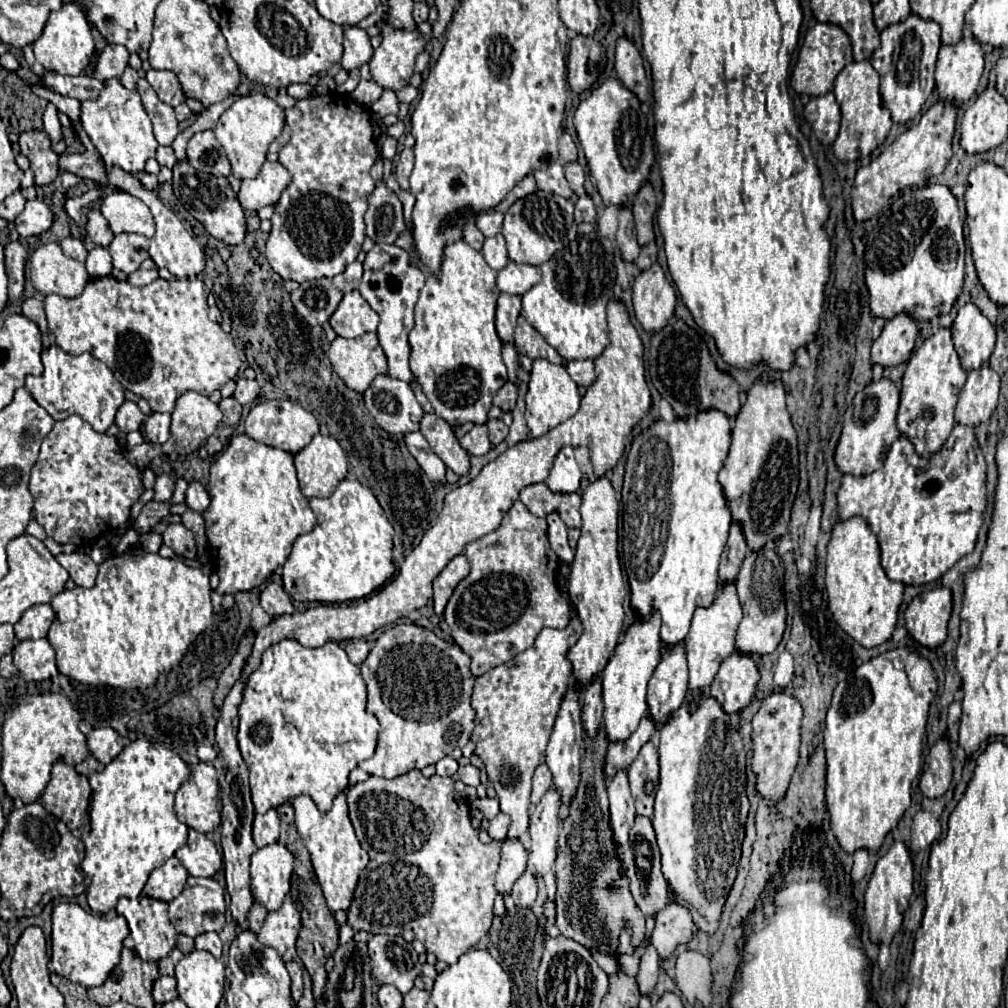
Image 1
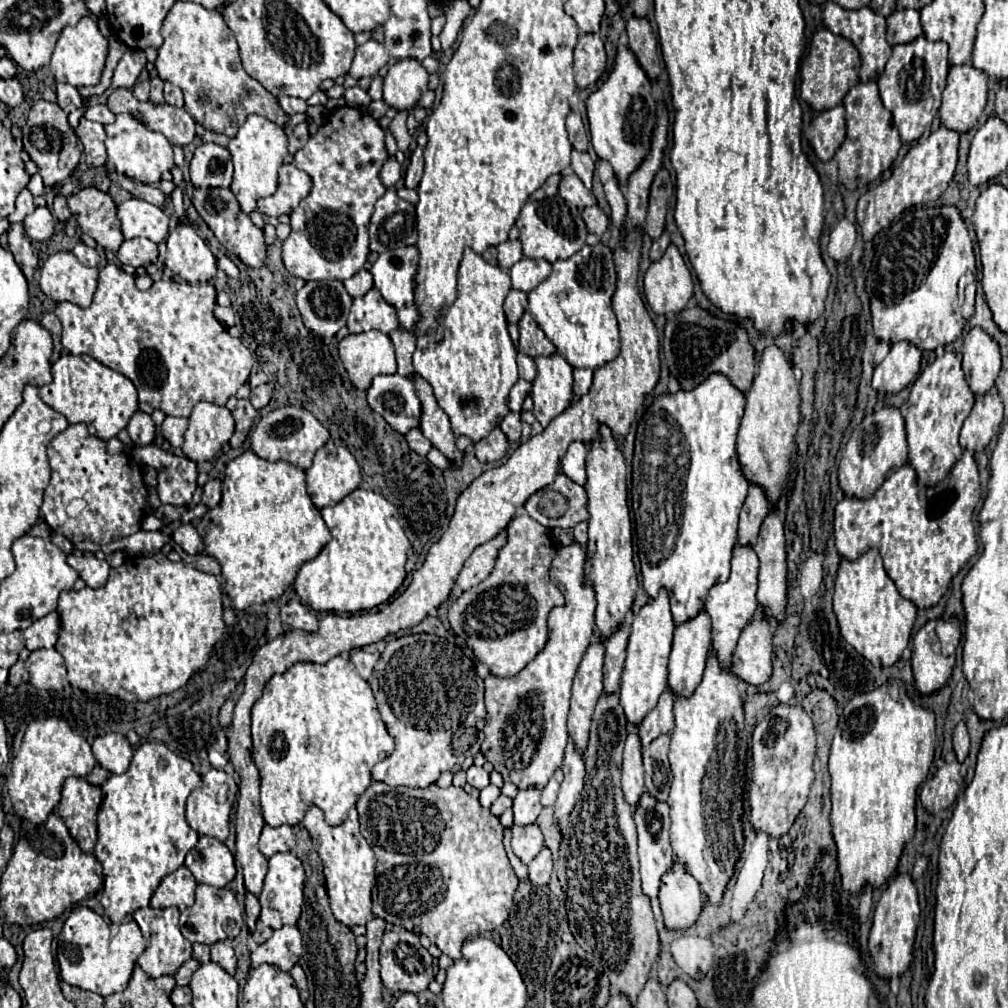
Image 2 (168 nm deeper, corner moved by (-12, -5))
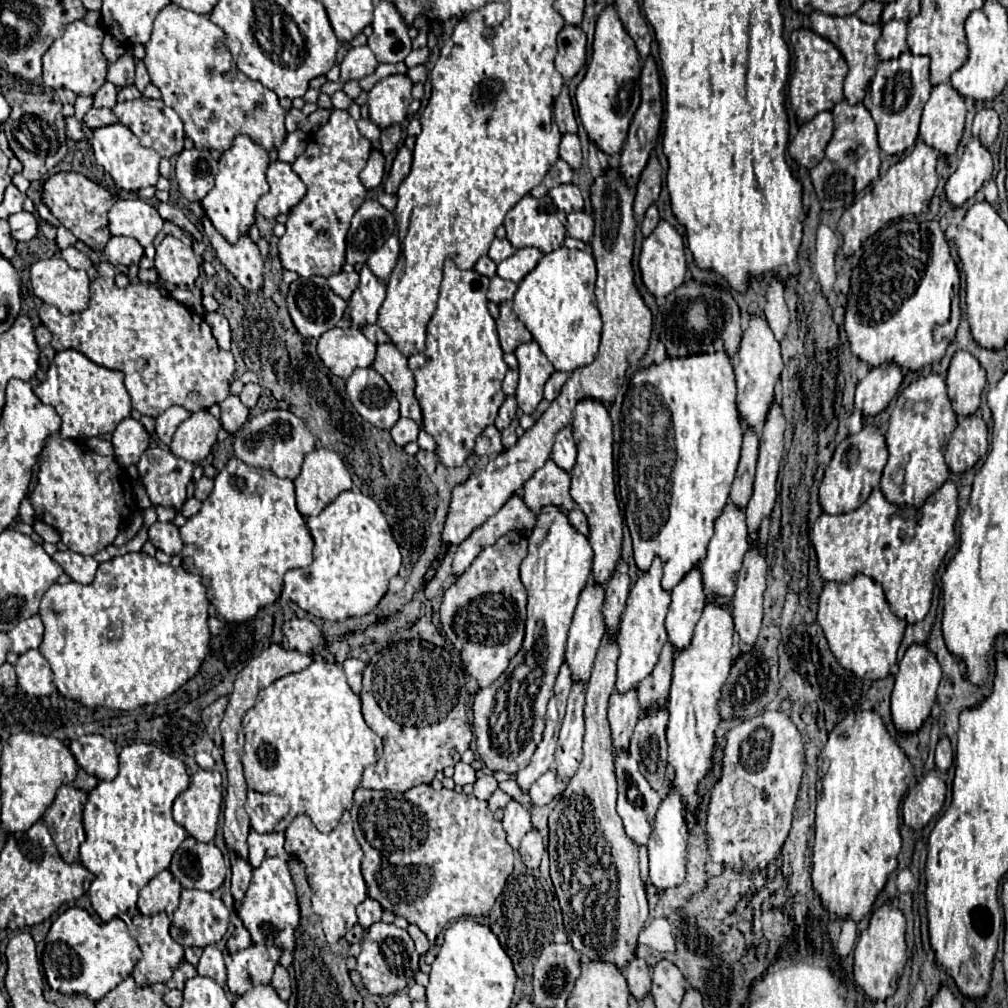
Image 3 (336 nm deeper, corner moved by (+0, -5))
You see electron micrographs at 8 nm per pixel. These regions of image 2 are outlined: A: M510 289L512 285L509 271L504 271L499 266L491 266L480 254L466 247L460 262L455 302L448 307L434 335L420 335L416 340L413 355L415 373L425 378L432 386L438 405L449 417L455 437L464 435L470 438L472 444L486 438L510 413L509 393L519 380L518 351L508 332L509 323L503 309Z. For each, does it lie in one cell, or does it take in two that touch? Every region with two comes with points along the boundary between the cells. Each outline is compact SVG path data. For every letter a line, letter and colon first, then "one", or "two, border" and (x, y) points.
A: one

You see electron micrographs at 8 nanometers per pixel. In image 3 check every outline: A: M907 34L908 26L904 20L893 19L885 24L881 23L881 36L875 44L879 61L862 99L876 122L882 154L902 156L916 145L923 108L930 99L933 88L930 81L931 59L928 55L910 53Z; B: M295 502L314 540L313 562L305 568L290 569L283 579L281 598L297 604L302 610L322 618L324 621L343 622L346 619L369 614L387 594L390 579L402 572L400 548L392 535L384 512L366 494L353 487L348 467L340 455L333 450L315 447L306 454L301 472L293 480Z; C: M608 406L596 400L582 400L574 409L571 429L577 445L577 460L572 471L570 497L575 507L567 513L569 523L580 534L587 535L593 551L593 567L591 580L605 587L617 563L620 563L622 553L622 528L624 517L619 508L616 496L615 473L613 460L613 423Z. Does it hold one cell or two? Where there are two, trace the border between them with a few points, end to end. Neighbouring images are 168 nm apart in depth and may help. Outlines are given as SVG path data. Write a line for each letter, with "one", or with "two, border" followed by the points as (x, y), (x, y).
A: two, border (908, 51), (902, 52), (896, 57), (879, 61)
B: two, border (353, 488), (340, 492), (315, 515), (305, 517)
C: two, border (575, 505), (578, 506), (585, 516), (588, 534)

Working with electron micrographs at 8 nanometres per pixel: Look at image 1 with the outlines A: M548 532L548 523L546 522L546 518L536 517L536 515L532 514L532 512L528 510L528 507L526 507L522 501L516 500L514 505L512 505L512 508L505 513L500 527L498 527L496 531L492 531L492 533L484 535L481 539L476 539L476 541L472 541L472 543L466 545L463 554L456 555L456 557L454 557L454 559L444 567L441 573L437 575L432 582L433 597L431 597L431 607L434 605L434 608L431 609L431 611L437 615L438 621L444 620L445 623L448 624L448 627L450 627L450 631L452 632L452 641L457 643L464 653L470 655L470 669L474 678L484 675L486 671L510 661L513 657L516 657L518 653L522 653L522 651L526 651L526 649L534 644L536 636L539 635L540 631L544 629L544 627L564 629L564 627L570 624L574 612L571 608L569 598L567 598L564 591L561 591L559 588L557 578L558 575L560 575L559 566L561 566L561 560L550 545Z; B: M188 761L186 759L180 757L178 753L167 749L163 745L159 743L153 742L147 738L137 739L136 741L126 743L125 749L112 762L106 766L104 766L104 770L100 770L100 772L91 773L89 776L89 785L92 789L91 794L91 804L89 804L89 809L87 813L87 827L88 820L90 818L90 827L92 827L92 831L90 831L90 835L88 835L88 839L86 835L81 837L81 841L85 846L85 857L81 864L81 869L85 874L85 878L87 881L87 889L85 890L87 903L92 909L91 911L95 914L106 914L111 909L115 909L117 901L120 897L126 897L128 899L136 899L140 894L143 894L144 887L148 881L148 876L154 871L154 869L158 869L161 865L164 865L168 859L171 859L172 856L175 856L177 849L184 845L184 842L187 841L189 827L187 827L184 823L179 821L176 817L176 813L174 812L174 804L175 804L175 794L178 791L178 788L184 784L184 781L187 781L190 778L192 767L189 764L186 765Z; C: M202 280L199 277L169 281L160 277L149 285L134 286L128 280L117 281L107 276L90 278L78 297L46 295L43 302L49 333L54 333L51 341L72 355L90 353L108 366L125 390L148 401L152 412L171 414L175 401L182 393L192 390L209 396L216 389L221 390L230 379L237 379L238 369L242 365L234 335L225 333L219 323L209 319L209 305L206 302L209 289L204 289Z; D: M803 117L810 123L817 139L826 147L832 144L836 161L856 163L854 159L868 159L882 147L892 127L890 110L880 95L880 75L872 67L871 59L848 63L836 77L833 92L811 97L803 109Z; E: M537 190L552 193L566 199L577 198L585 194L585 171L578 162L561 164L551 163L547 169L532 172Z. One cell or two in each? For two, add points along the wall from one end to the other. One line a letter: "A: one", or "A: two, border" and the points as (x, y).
A: two, border (463, 554), (470, 568), (467, 574), (455, 586), (447, 600), (443, 610), (444, 619)
B: one
C: one
D: two, border (833, 92), (841, 116), (837, 136), (832, 145)
E: two, border (563, 164), (565, 179), (574, 197)

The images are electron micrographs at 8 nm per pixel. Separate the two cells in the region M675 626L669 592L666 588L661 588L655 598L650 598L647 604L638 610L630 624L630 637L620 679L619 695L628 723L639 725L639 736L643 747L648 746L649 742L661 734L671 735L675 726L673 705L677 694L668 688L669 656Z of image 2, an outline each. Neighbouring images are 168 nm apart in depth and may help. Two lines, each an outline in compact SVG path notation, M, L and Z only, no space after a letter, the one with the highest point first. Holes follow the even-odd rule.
M661 588L655 598L650 598L630 624L625 665L619 685L620 704L630 724L641 723L646 714L656 707L665 688L668 688L669 656L675 626L666 588Z
M665 688L664 692L653 710L650 710L644 720L639 723L639 736L642 746L648 746L649 742L658 738L661 734L671 735L675 726L673 705L677 694L671 688Z

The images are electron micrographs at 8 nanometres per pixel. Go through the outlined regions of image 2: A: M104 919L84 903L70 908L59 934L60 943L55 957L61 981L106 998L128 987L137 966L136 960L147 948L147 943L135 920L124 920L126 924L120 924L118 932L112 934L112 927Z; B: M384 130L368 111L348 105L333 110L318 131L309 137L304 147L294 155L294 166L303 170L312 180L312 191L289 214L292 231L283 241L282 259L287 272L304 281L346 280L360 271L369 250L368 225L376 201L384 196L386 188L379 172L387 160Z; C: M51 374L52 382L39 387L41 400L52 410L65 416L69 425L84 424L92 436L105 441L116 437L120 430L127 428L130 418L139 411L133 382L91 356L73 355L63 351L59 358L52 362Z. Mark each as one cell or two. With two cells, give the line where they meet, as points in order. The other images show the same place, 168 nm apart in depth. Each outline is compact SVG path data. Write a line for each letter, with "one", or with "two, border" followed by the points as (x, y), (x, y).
A: one
B: one
C: one

